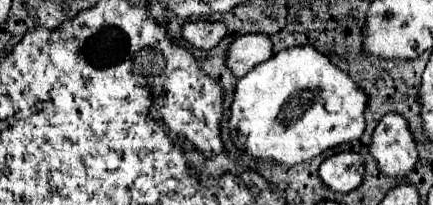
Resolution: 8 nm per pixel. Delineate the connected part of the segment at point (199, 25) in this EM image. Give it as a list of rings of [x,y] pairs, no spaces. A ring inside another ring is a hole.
[[[204,17],[192,19],[182,27],[182,37],[200,49],[216,47],[226,35],[228,35],[228,29],[222,21],[208,21]]]

